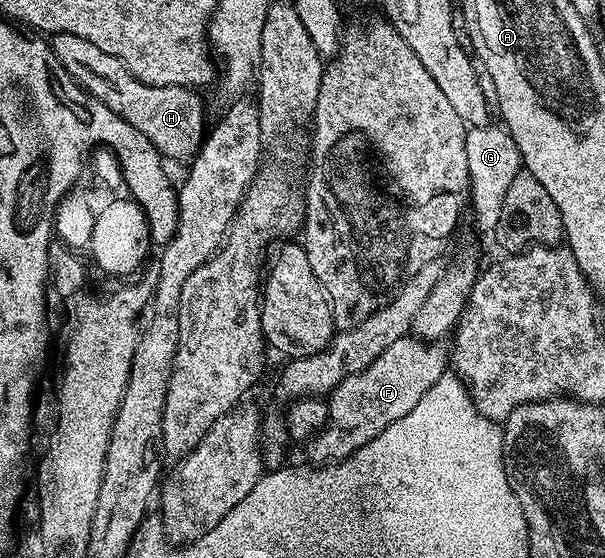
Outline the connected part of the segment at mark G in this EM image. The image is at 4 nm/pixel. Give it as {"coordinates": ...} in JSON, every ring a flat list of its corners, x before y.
{"coordinates":[[501,125,468,128,465,144,469,174,467,203,471,209,473,206,473,223,479,230,493,233,499,225,499,209,503,209,503,197,507,194,507,188,523,169,519,145,515,145,511,133]]}

